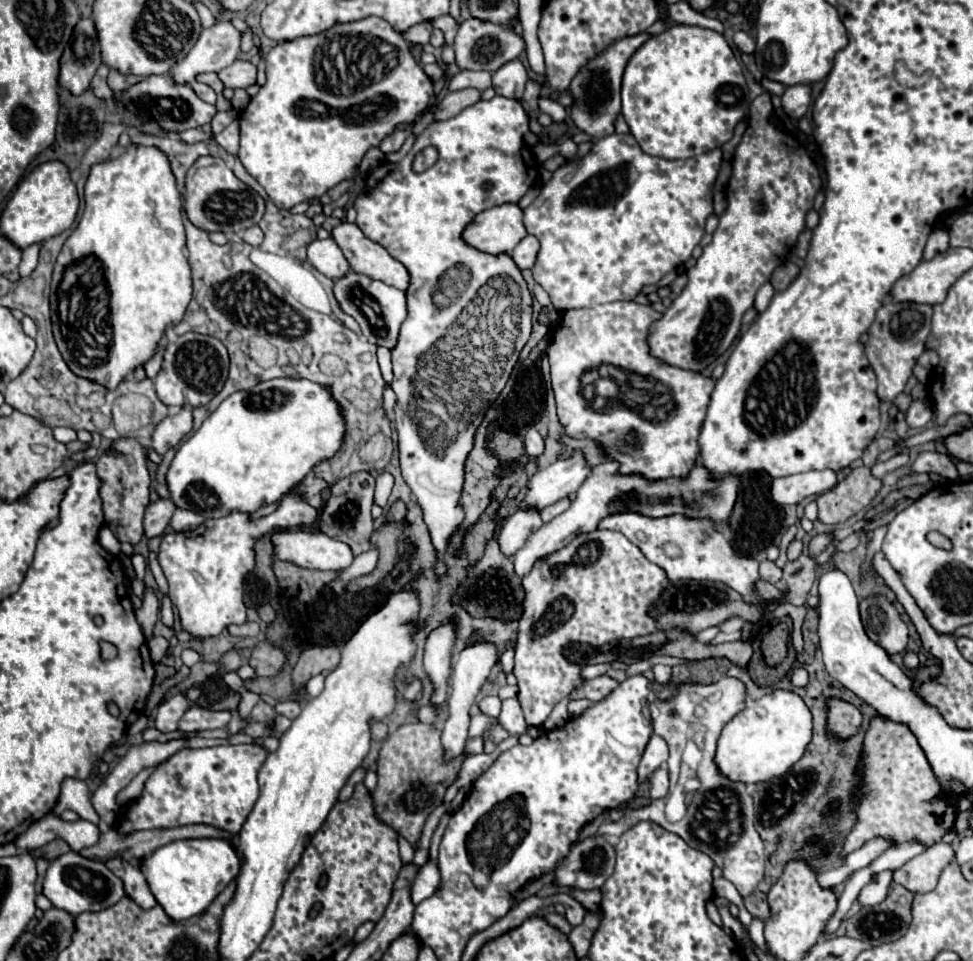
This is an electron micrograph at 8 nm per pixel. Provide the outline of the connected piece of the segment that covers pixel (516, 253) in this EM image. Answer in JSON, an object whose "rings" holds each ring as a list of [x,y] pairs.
{"rings":[[[527,235],[525,239],[521,239],[517,243],[511,257],[513,257],[513,261],[517,263],[519,269],[531,269],[533,261],[537,257],[537,251],[539,251],[539,241],[533,235]]]}

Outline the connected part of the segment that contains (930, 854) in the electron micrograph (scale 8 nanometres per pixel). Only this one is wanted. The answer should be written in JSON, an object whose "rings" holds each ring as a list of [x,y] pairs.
{"rings":[[[935,843],[921,855],[907,861],[893,873],[893,881],[907,887],[913,893],[933,891],[941,871],[953,861],[955,851],[949,843]]]}

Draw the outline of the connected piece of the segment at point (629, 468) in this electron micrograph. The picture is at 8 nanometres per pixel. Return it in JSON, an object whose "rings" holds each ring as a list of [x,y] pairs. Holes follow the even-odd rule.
{"rings":[[[613,301],[597,305],[593,309],[565,311],[547,349],[549,360],[547,355],[541,358],[540,367],[546,387],[545,410],[547,412],[549,405],[555,405],[555,413],[559,415],[559,421],[569,437],[597,439],[607,451],[607,455],[621,463],[621,473],[641,473],[647,479],[683,477],[695,465],[699,453],[697,439],[715,381],[703,377],[701,373],[685,373],[685,369],[673,369],[671,365],[657,365],[657,361],[653,361],[653,357],[645,353],[645,333],[649,331],[649,325],[657,321],[657,317],[661,317],[661,313],[666,311],[661,302],[653,302],[651,307],[633,301]],[[601,365],[613,365],[621,369],[621,373],[603,375],[601,379],[595,379],[591,385],[583,387],[581,377],[587,371],[599,369]]]}

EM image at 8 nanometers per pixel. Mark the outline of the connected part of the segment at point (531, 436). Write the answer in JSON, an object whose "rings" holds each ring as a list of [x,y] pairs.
{"rings":[[[529,429],[527,435],[525,435],[525,451],[527,451],[527,455],[539,457],[543,453],[543,449],[545,449],[545,441],[539,435],[539,431],[537,429]]]}

